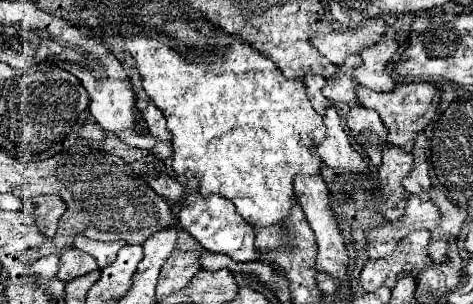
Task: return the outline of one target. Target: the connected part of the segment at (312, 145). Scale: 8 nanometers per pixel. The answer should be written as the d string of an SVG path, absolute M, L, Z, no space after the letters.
M132 35L126 39L126 49L132 53L136 67L142 75L142 85L144 91L148 93L148 97L154 101L154 105L164 113L164 117L168 119L168 129L172 133L172 147L174 147L174 155L172 155L172 169L176 171L176 177L194 177L198 179L198 193L202 197L208 197L212 193L226 197L228 201L234 203L236 211L244 217L244 221L258 225L258 227L268 227L268 225L278 225L284 223L290 217L290 209L298 203L298 197L294 195L294 177L296 175L320 175L320 159L316 159L316 145L324 139L326 127L322 121L322 115L318 115L308 97L306 97L306 89L304 83L296 83L294 79L286 79L280 69L276 67L276 63L272 63L268 57L264 57L260 51L256 51L254 47L240 43L238 39L232 41L230 47L224 47L224 51L216 51L216 53L200 53L198 57L194 57L192 61L186 61L180 57L180 53L172 51L162 39L152 39L150 35Z

